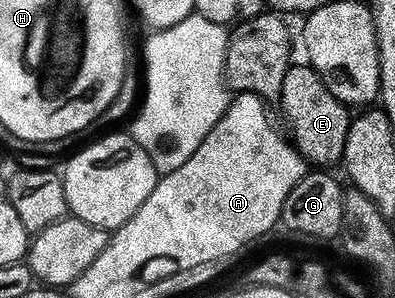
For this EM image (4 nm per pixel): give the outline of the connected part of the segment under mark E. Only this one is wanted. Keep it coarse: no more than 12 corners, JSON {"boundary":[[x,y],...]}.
{"boundary":[[308,63],[290,64],[279,105],[313,167],[345,156],[350,106]]}

